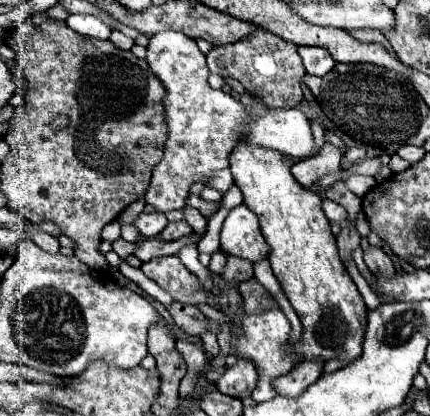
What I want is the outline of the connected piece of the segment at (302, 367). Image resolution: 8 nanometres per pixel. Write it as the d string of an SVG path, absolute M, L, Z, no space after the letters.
M300 361L286 375L280 375L272 381L274 391L282 397L298 397L322 375L322 361Z

